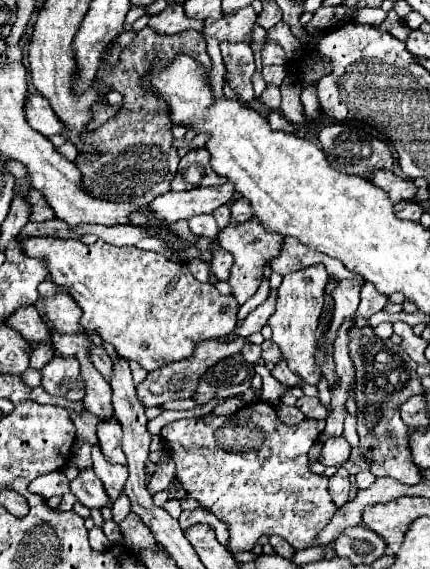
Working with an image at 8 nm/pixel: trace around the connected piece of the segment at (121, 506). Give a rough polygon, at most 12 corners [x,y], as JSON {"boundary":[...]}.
{"boundary":[[121,496],[111,506],[113,522],[121,524],[131,508],[127,498]]}

